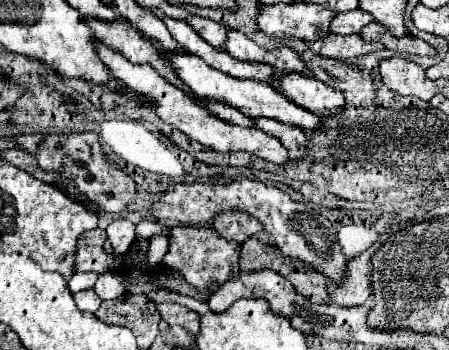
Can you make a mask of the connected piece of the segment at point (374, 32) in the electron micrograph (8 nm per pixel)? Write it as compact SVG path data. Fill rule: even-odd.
M372 21L370 25L366 25L366 27L360 31L360 37L362 37L364 41L378 41L382 33L384 33L384 27L382 27L380 23Z

